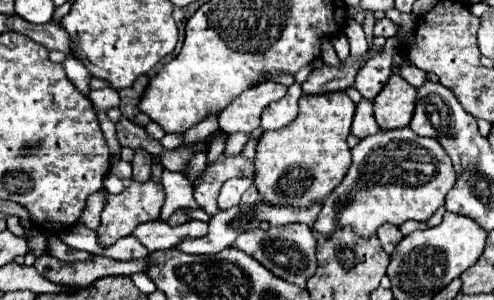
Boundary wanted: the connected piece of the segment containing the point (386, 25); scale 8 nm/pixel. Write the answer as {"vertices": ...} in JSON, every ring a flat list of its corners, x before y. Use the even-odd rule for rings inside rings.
{"vertices":[[381,18,375,22,375,36,383,36,383,38,391,38,395,36,399,30,399,26,395,22,391,22,389,18]]}

